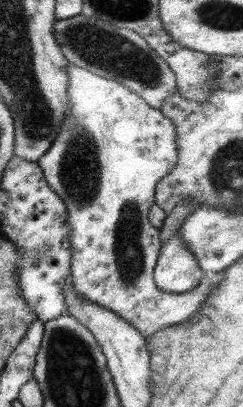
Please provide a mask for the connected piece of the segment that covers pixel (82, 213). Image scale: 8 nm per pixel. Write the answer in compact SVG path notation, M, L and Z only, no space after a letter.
M70 63L68 75L68 106L60 122L60 130L45 154L35 162L49 189L65 204L70 229L70 276L73 293L82 300L115 313L143 338L162 328L186 321L201 309L202 303L222 279L222 272L206 274L200 284L182 294L158 292L153 269L161 245L158 228L149 223L148 210L155 203L157 181L166 176L176 161L174 123L159 110L150 108L138 94L110 80Z

